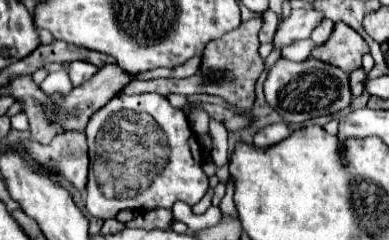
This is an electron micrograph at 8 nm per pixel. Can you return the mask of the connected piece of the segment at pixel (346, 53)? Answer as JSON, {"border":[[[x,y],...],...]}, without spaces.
{"border":[[[337,22],[333,30],[333,38],[327,44],[317,46],[311,56],[325,60],[333,66],[339,66],[345,72],[351,72],[361,66],[361,56],[369,52],[367,42],[345,22]]]}

